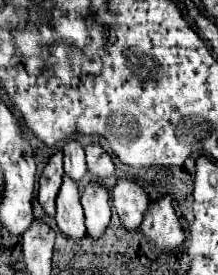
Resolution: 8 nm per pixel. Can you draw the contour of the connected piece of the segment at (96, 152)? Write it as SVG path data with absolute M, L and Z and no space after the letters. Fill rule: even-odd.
M89 145L89 147L85 147L85 153L87 153L87 169L93 177L107 179L107 177L115 175L115 165L103 147Z

